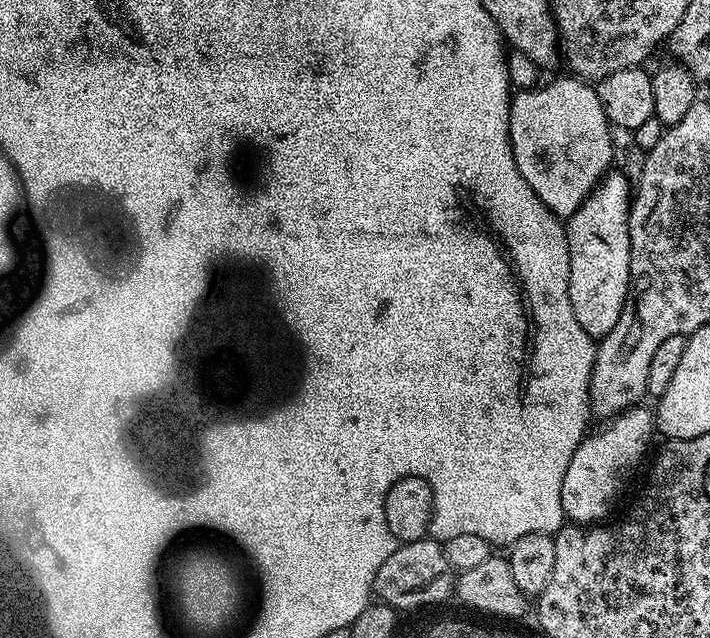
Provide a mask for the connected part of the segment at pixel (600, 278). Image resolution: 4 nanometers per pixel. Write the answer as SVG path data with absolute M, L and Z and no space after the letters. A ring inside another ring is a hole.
M612 170L608 175L597 184L595 190L587 196L582 202L582 206L578 206L578 210L573 216L567 217L566 231L568 234L568 249L570 250L570 306L574 306L574 318L578 318L578 326L582 326L582 330L586 330L586 334L593 338L603 338L614 330L614 326L618 322L618 318L622 314L624 304L628 300L630 285L630 234L628 233L628 214L630 211L630 201L633 199L634 192L630 187L630 181L623 171Z

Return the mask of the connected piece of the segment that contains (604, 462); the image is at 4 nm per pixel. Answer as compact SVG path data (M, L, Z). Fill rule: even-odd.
M644 406L627 409L607 421L605 428L585 435L574 450L566 478L562 478L562 510L573 524L595 526L609 519L608 511L636 472L636 467L648 452L648 443L654 436L654 416Z

